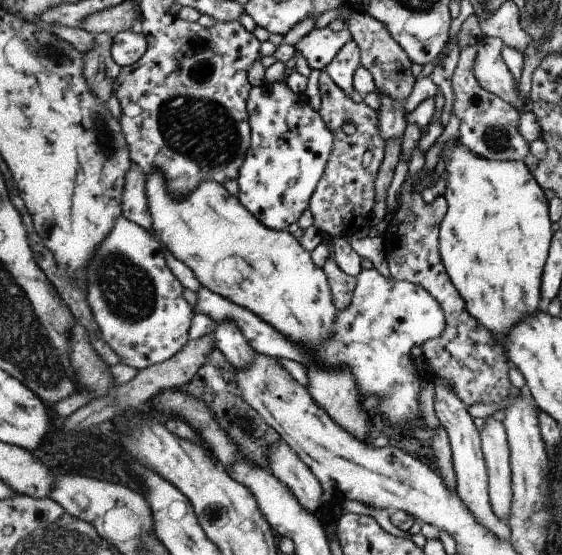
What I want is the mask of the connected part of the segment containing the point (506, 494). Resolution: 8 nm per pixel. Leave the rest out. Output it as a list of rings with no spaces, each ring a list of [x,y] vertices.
[[[495,416],[488,417],[483,430],[479,433],[489,476],[489,499],[492,510],[501,521],[509,520],[513,490],[505,426],[497,421]]]

